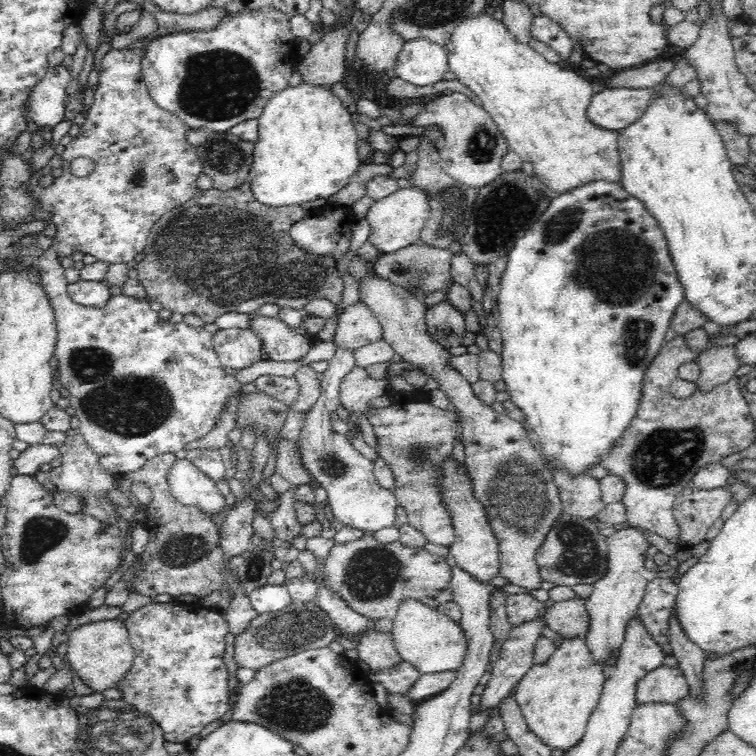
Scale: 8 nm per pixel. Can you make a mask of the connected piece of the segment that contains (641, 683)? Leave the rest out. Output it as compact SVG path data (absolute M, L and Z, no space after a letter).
M665 665L648 671L636 684L636 701L667 702L676 704L685 695L690 694L687 678L683 670Z

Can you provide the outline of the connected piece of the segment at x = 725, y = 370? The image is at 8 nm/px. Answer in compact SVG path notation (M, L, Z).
M728 344L718 346L702 351L696 362L700 365L700 376L694 384L704 387L719 385L720 383L728 382L735 377L735 372L742 366L738 355L736 355L736 345Z

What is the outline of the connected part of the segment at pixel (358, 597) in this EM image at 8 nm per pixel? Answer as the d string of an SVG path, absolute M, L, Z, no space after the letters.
M364 536L354 542L335 543L319 569L322 569L326 579L324 583L356 613L368 617L372 622L380 618L392 621L397 607L406 596L436 609L453 601L452 567L446 563L446 557L420 547L408 547L398 541L380 544L372 536Z

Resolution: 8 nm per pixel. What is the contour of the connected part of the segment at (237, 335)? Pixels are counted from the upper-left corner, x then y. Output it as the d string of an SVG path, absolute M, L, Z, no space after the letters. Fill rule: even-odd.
M249 328L218 330L212 342L224 367L242 370L264 358L262 339Z

